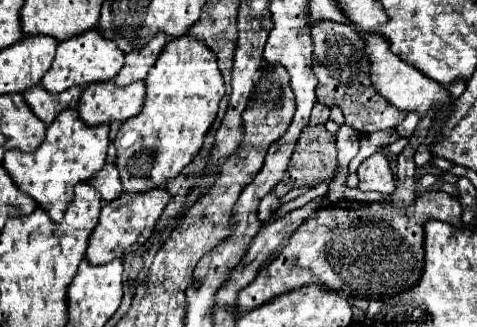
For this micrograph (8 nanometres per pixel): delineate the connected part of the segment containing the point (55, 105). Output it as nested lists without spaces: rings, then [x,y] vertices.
[[[34,85],[34,89],[26,89],[26,93],[22,95],[30,105],[30,109],[36,113],[36,117],[42,119],[44,123],[50,123],[54,121],[58,111],[78,105],[82,87],[70,87],[66,89],[66,93],[46,93],[42,85]]]

